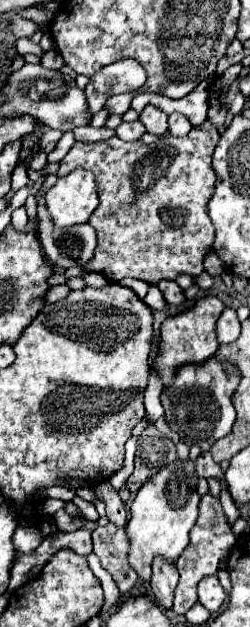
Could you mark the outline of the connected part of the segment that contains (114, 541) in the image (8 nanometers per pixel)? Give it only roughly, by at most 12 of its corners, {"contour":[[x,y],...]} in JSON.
{"contour":[[125,528],[93,530],[93,554],[121,594],[135,586],[127,562]]}

